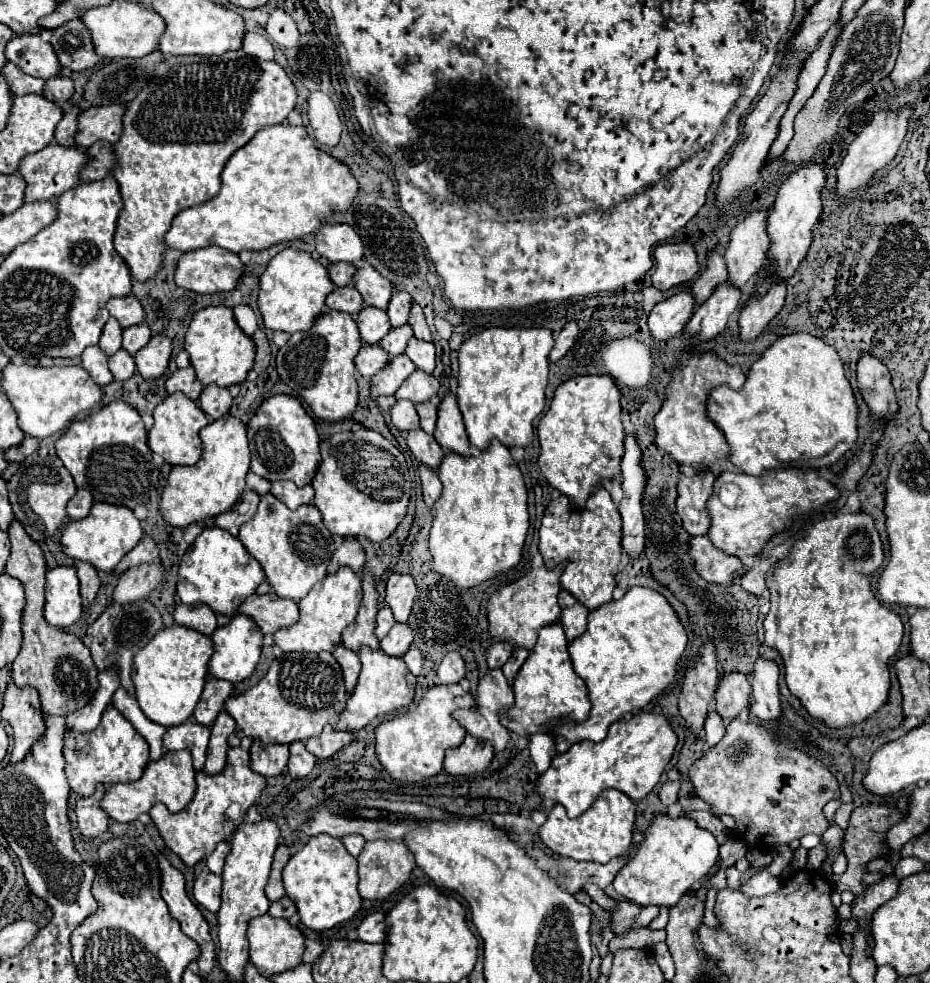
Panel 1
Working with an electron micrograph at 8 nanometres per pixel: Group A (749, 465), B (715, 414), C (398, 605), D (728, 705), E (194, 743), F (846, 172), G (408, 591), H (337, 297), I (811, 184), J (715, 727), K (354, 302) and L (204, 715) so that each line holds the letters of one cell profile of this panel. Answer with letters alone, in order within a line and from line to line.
A B
C G
D
E
F
H K
I
J
L

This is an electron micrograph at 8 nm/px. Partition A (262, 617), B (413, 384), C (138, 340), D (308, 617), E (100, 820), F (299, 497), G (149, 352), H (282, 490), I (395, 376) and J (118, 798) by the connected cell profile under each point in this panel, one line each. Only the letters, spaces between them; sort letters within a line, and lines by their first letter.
A
B
C
D
E
F H
G
I
J

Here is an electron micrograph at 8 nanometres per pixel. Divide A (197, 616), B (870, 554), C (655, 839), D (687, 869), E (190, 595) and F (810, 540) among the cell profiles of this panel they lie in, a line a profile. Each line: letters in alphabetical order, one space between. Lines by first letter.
A
B F
C D
E

